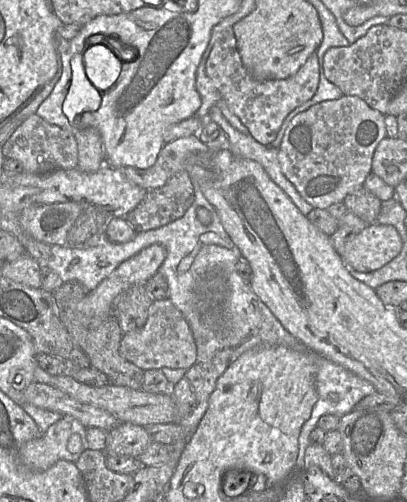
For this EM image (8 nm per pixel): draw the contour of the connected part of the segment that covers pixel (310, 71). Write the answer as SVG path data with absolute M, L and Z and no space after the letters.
M232 27L219 34L214 42L205 63L205 72L250 135L266 146L270 146L276 139L285 118L298 106L310 100L319 85L319 61L316 51L308 57L297 73L289 78L266 81L253 79L242 63Z

